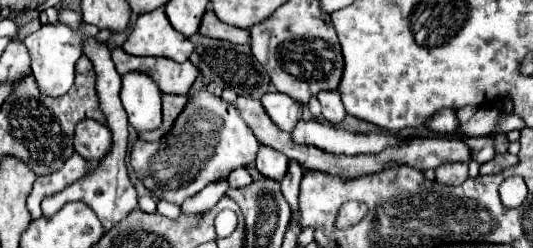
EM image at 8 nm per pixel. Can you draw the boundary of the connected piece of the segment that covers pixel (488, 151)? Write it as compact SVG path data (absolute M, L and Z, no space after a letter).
M475 136L475 138L467 138L465 142L473 150L473 160L477 160L479 164L493 160L495 156L495 138L493 136Z

